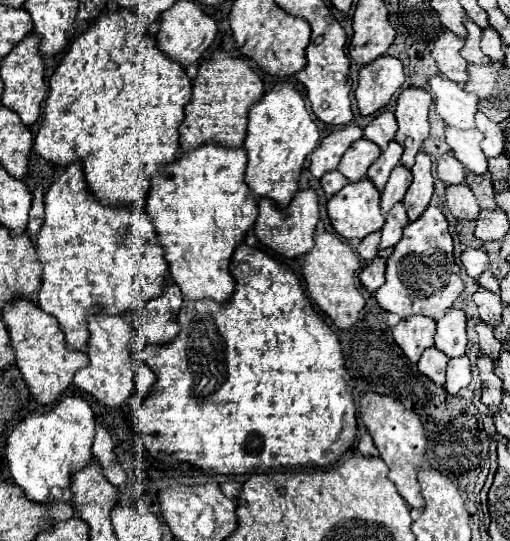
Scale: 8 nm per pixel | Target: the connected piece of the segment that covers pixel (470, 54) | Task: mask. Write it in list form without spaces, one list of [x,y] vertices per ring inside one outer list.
[[[464,18],[464,26],[468,30],[468,36],[466,36],[466,44],[462,46],[460,54],[462,58],[468,62],[468,64],[488,64],[490,60],[482,54],[480,50],[480,36],[482,36],[482,28],[476,26],[470,18]]]

